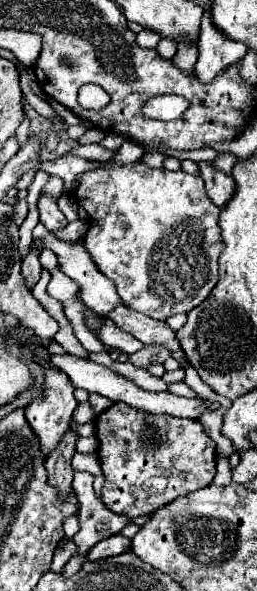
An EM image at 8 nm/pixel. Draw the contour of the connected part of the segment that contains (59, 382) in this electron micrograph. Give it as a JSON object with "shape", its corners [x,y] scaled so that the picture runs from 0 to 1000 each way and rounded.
{"shape":[[[175,626],[175,663],[167,673],[144,673],[97,694],[97,707],[128,731],[152,741],[160,765],[183,772],[222,758],[253,728],[276,724],[276,704],[300,690],[300,677],[284,670],[292,653],[253,640],[253,633],[222,626]]]}

